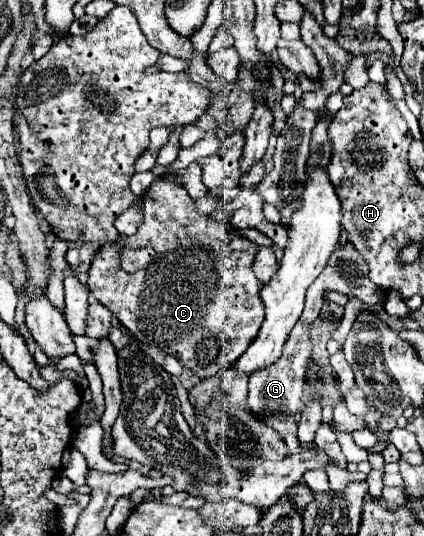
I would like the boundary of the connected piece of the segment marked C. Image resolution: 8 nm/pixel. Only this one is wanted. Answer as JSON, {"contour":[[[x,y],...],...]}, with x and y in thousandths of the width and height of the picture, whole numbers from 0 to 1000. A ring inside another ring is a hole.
{"contour":[[[370,330],[337,360],[328,386],[337,412],[328,416],[323,435],[285,438],[281,450],[252,453],[229,468],[210,502],[205,535],[215,550],[314,621],[318,632],[370,644],[380,655],[427,670],[427,677],[460,700],[488,707],[502,696],[545,685],[592,644],[597,629],[606,629],[606,614],[616,614],[616,603],[625,599],[625,569],[611,550],[620,532],[597,513],[606,457],[557,437],[547,446],[517,446],[517,416],[474,401],[436,349],[403,330]],[[333,461],[356,461],[366,468],[361,491],[318,509],[290,506],[281,468]]]}

